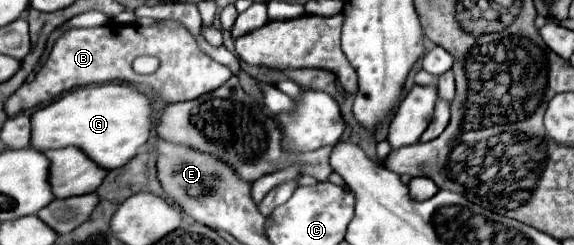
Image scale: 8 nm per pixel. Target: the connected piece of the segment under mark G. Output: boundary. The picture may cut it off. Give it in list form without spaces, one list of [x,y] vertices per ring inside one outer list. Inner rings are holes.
[[[90,85],[78,87],[32,113],[30,147],[38,151],[76,147],[98,167],[118,169],[146,143],[150,127],[152,109],[146,95],[134,91],[130,85]]]

